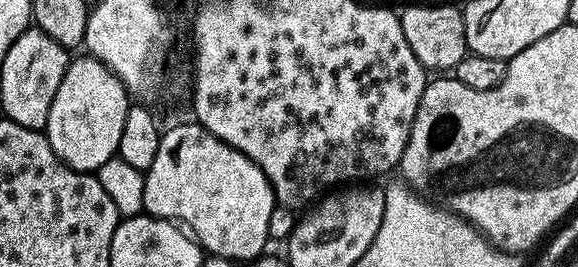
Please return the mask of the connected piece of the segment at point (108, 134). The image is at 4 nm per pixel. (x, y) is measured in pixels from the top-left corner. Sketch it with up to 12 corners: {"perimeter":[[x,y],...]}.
{"perimeter":[[90,54],[68,63],[45,135],[95,174],[118,153],[129,93]]}

